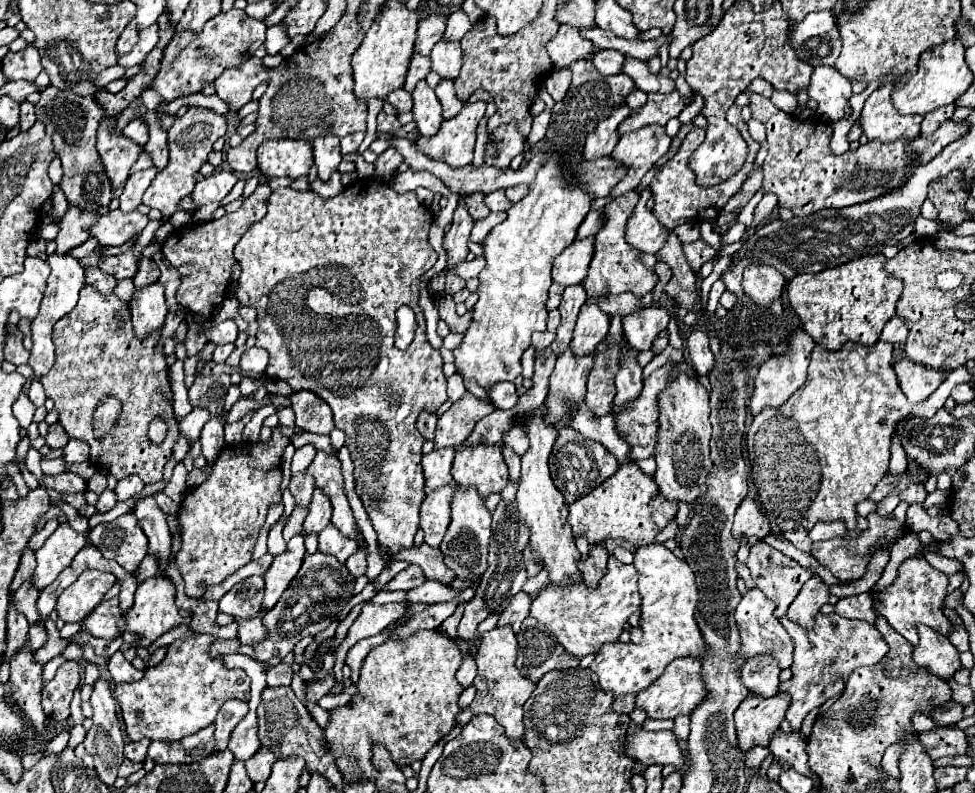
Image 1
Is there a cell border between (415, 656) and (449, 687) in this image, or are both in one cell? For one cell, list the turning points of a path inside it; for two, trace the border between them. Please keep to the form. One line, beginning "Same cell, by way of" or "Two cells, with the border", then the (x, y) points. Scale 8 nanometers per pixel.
Same cell, by way of (425, 671), (432, 682)

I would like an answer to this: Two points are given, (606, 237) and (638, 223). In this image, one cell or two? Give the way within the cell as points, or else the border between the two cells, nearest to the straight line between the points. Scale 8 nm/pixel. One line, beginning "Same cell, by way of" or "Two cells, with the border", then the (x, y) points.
Two cells, with the border (640, 195), (640, 202), (637, 202), (631, 217), (627, 220), (625, 240), (631, 246), (640, 249), (642, 253)

